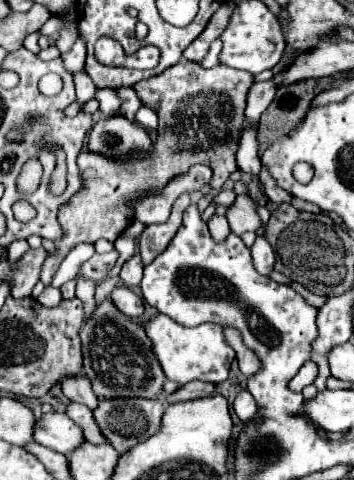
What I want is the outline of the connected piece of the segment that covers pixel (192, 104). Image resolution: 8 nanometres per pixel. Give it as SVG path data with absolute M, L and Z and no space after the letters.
M184 58L178 64L166 68L160 76L136 82L132 88L136 90L144 106L158 104L160 122L156 146L150 154L138 154L128 160L106 160L98 154L82 150L76 160L82 186L58 210L62 238L54 240L56 250L46 256L40 270L40 280L48 286L58 264L76 244L94 244L102 238L108 242L116 242L122 230L132 222L132 210L126 206L126 202L148 192L158 192L170 178L186 172L190 166L212 164L214 176L210 180L210 186L218 190L228 180L228 176L238 170L238 148L234 148L234 144L242 126L242 112L252 84L254 76L248 72L226 66L214 66L206 70Z

